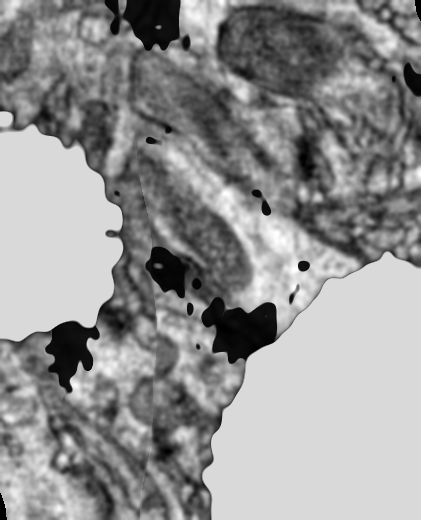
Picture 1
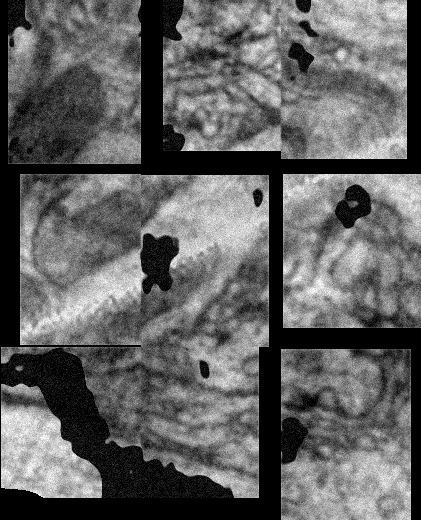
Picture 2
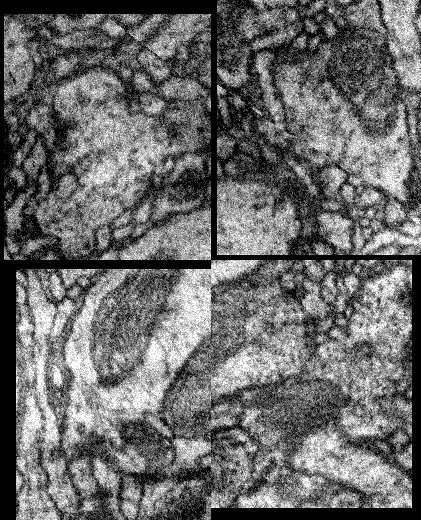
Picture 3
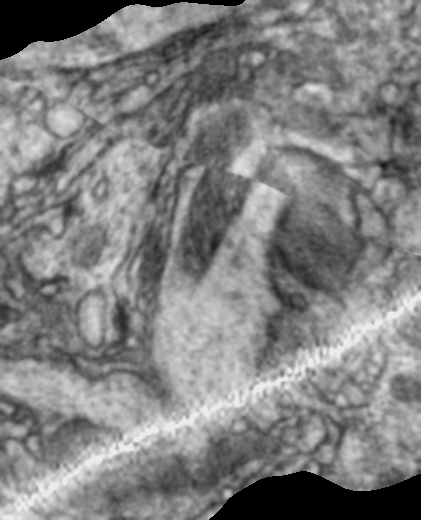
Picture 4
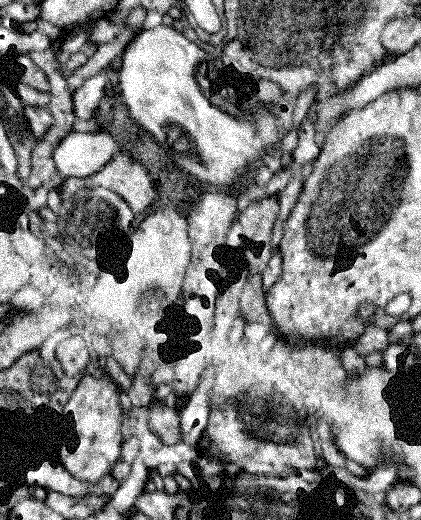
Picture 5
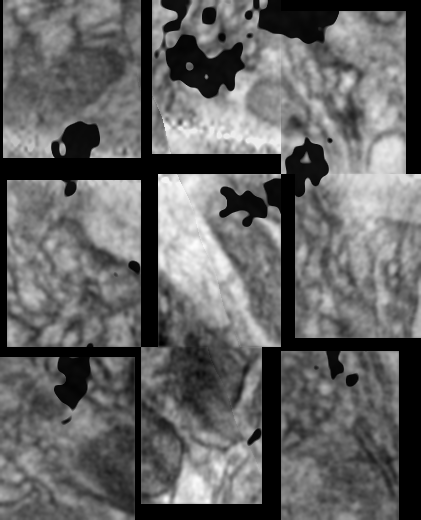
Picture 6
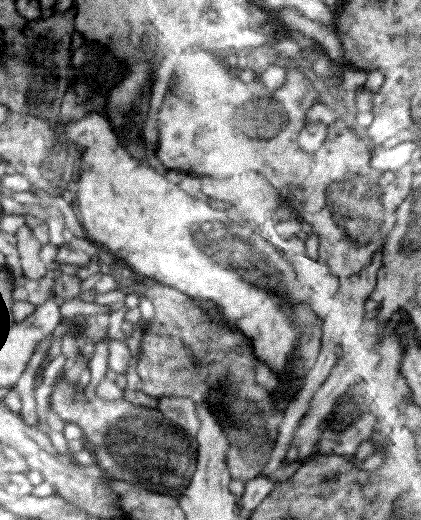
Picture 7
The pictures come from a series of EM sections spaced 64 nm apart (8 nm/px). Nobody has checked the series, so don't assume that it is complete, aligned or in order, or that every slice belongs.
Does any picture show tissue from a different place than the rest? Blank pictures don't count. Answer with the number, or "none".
5

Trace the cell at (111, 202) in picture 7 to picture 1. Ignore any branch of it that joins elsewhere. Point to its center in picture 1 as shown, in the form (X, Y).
(268, 268)

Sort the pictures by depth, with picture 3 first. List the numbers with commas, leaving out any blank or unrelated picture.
3, 2, 4, 6, 1, 7

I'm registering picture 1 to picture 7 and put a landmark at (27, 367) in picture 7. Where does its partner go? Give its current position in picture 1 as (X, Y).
(420, 121)

